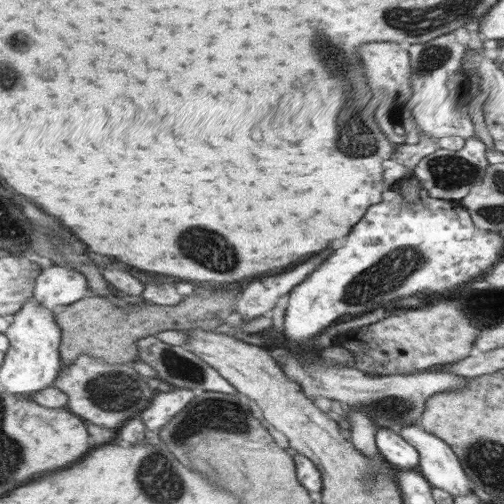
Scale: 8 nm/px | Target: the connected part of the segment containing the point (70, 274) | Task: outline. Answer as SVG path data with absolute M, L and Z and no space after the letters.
M53 266L38 277L34 300L41 306L45 304L45 308L49 308L51 312L58 312L83 299L86 289L86 277L81 272Z

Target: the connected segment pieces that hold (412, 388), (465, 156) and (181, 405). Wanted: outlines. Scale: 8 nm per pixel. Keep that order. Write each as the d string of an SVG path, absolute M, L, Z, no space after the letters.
M275 347L271 349L273 357L284 367L291 379L303 385L304 391L313 401L317 398L339 401L344 407L360 409L363 414L369 416L369 420L375 424L375 431L379 428L391 428L393 432L400 432L403 424L413 424L420 418L423 404L429 396L436 392L449 392L459 390L467 384L467 378L447 371L435 371L430 368L414 373L399 373L390 375L368 375L353 366L345 364L327 364L324 361L311 361L311 364L303 365L287 348Z
M476 137L465 139L459 150L445 150L436 148L431 154L417 161L412 176L427 190L430 197L441 200L460 201L472 186L479 184L484 177L488 162L485 158L485 144Z
M166 387L157 391L157 396L152 404L141 413L146 427L159 434L163 426L167 426L181 410L185 410L197 394L189 388Z

